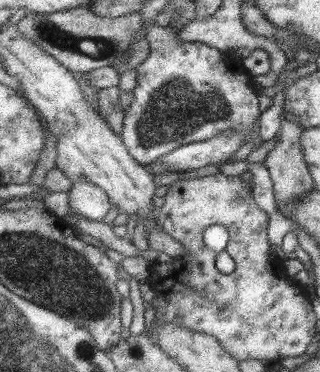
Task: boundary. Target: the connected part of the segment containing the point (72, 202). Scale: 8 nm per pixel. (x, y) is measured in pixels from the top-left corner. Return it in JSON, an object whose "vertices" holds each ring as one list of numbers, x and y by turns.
{"vertices":[[87,180,73,182,67,192,69,192,67,206,70,212,84,219,102,221,111,208,111,201,104,189]]}

